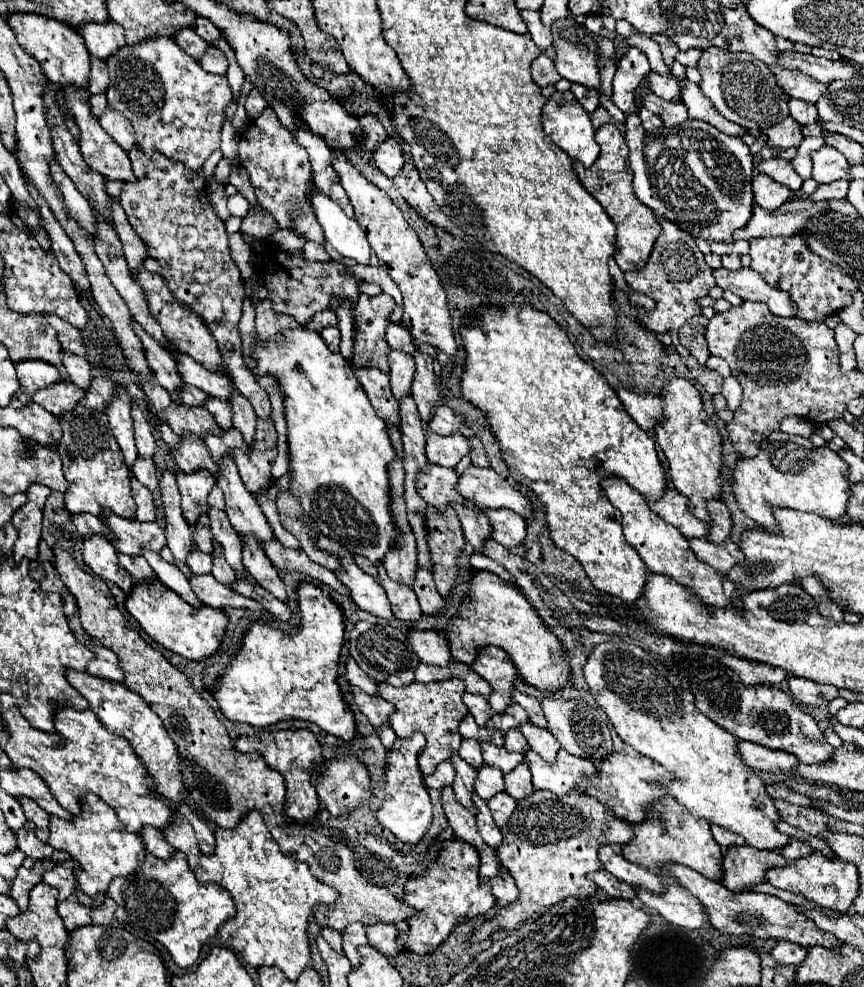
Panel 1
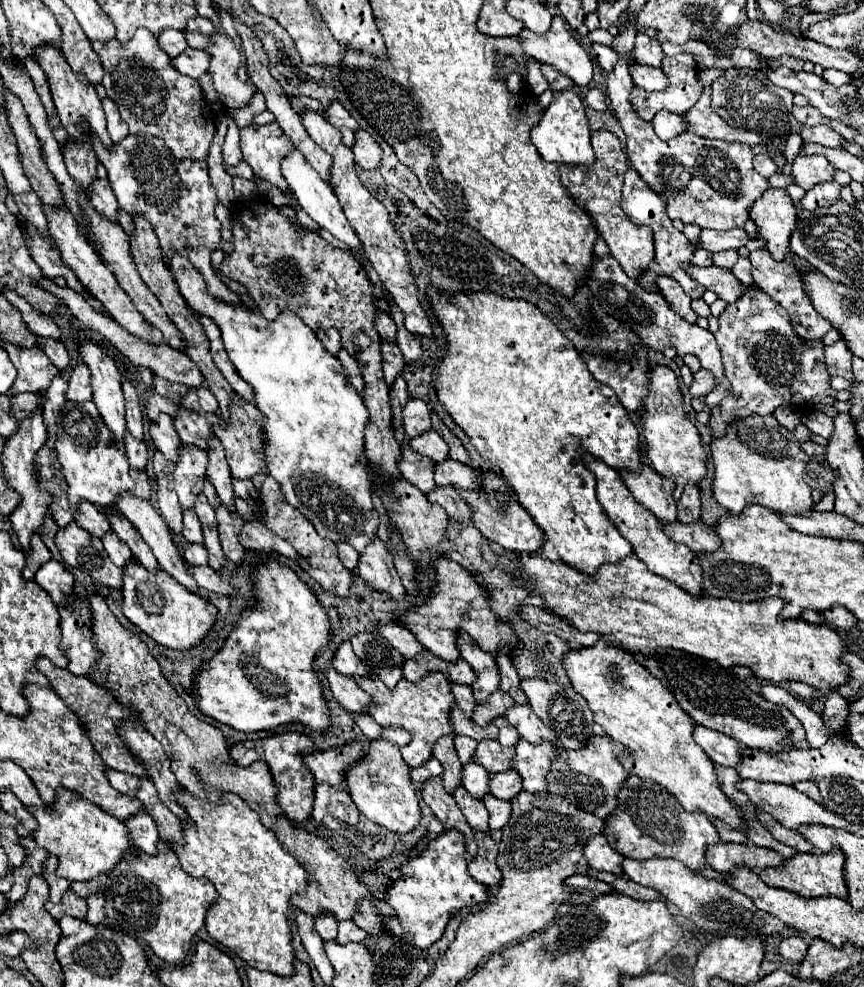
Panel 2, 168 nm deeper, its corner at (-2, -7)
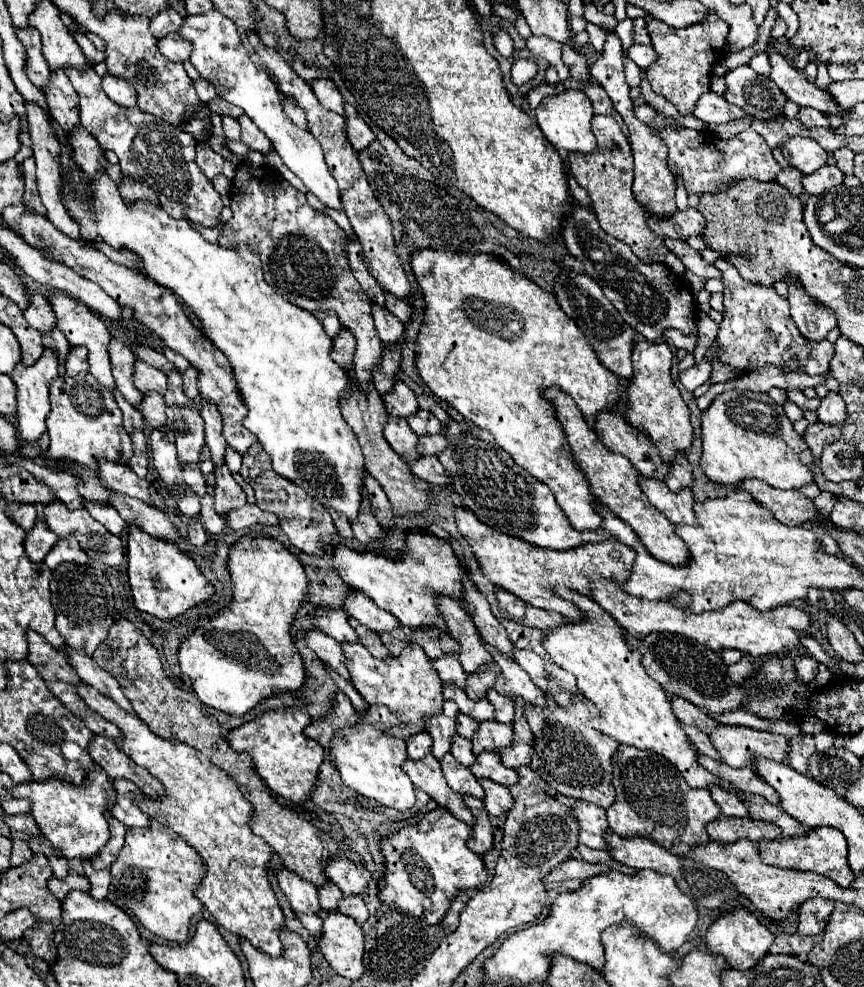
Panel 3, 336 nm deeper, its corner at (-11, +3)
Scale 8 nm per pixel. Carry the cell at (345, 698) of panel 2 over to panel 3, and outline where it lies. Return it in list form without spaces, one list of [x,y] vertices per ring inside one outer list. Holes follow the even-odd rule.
[[[311,630],[305,634],[305,642],[325,664],[329,664],[339,676],[349,680],[349,672],[345,668],[345,656],[341,652],[341,644],[335,638],[327,636],[321,630]]]

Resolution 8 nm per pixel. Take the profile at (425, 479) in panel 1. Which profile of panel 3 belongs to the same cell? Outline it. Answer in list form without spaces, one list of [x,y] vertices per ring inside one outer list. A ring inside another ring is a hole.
[[[387,416],[387,424],[383,428],[383,436],[389,442],[389,446],[405,460],[411,462],[415,458],[419,458],[419,452],[415,450],[417,444],[417,434],[409,428],[405,418],[395,418],[395,416]]]

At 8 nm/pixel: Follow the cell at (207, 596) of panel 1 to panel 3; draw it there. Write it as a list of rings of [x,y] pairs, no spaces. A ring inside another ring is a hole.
[[[99,460],[97,464],[99,464],[97,478],[103,486],[151,504],[149,482],[145,478],[139,478],[127,464],[113,464],[109,460]]]

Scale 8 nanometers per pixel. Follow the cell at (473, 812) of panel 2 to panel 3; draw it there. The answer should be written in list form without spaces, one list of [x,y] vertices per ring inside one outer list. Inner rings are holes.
[[[451,754],[443,756],[439,762],[443,768],[443,776],[445,776],[447,784],[451,786],[451,790],[455,790],[457,794],[471,794],[479,800],[483,798],[483,788],[475,780],[475,776],[471,774],[469,768],[465,768],[463,764],[457,764],[457,760]]]

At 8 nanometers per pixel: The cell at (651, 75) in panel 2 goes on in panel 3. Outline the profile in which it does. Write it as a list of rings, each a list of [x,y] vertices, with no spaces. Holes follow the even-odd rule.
[[[633,44],[629,46],[629,50],[625,52],[641,70],[645,70],[647,66],[651,66],[657,60],[657,54],[651,46],[641,46],[641,44]]]

